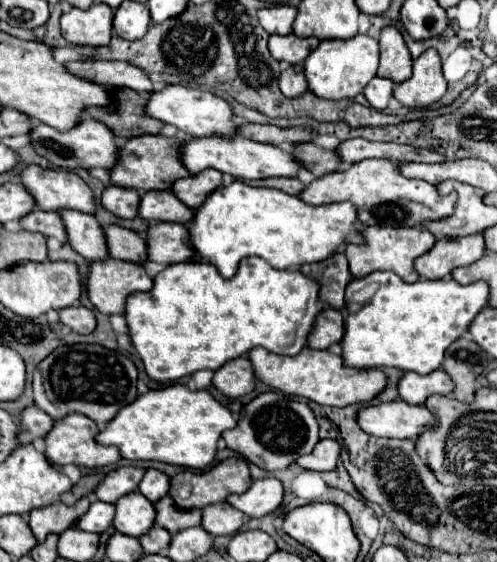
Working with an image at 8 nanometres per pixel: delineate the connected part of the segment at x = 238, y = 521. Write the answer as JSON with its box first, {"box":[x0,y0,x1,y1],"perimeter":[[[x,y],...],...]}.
{"box":[202,502,246,536],"perimeter":[[[220,502],[202,510],[202,528],[212,536],[228,536],[236,534],[246,522],[246,514],[228,502]]]}

